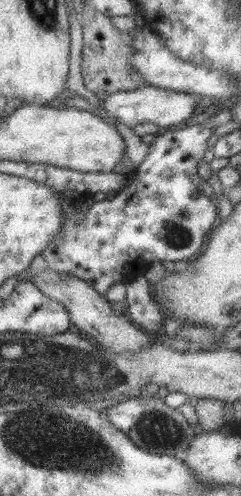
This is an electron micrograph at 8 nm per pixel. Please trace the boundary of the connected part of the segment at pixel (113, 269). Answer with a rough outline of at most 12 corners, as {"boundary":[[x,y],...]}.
{"boundary":[[212,128],[148,143],[111,200],[62,205],[25,270],[105,295],[189,261],[218,222],[197,162]]}

